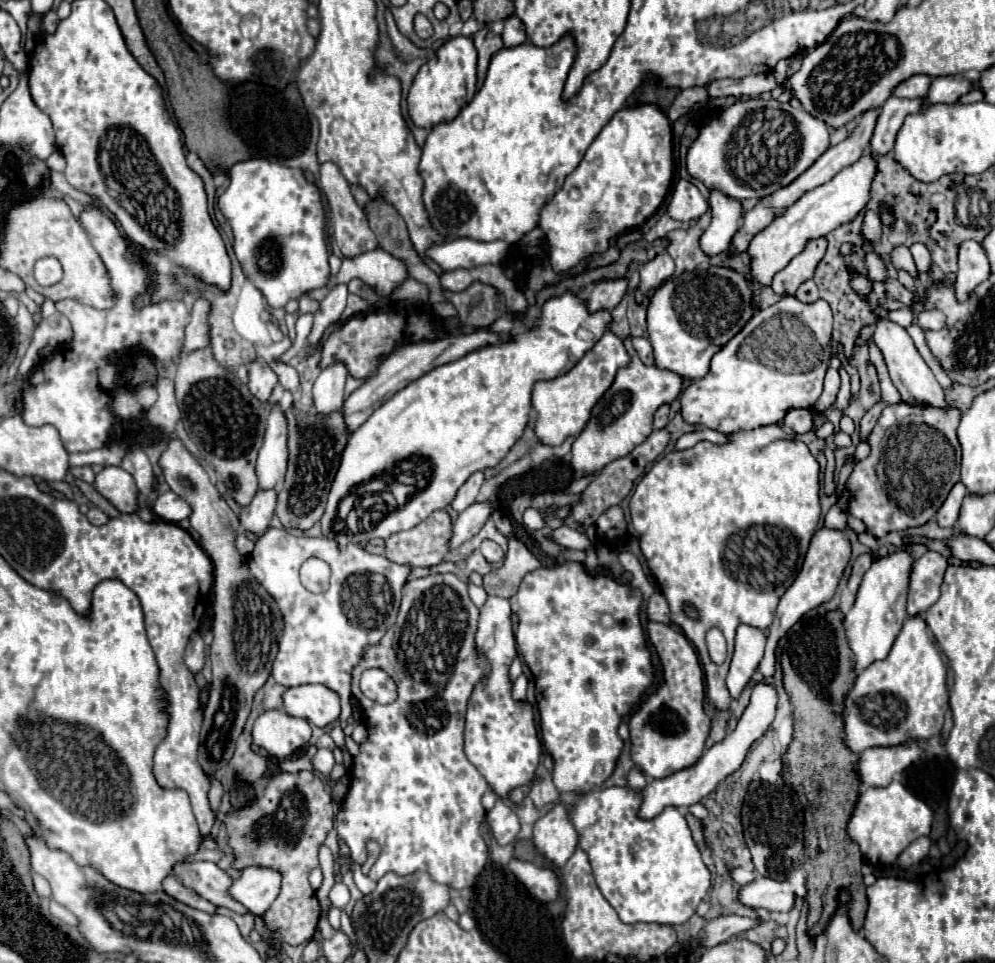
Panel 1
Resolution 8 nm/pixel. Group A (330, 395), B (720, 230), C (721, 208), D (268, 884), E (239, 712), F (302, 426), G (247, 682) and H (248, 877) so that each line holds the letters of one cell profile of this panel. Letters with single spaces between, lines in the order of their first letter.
A
B C
D H
E G
F

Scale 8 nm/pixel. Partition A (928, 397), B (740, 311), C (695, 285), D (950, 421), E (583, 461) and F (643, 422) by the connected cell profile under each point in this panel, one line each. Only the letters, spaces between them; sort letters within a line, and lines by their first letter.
A
B C
D
E F

